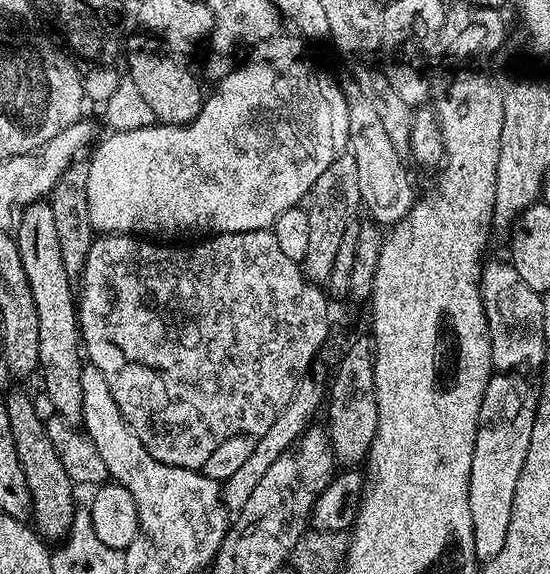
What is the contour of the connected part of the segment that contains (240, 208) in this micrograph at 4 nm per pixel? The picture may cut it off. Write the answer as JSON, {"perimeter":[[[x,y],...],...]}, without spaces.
{"perimeter":[[[277,37],[255,48],[253,59],[241,62],[222,80],[215,84],[213,91],[207,92],[202,109],[194,121],[177,127],[153,125],[146,129],[118,131],[109,134],[100,144],[95,144],[96,152],[87,160],[90,181],[86,184],[86,201],[90,205],[90,221],[92,230],[105,235],[135,235],[137,237],[160,237],[156,235],[196,235],[211,233],[242,233],[243,231],[267,231],[273,223],[286,213],[286,209],[299,207],[303,198],[312,191],[314,181],[322,177],[337,157],[348,150],[348,130],[350,129],[350,113],[348,112],[348,95],[328,75],[320,75],[316,63],[310,56],[304,55],[305,44],[299,38],[284,39]]]}

